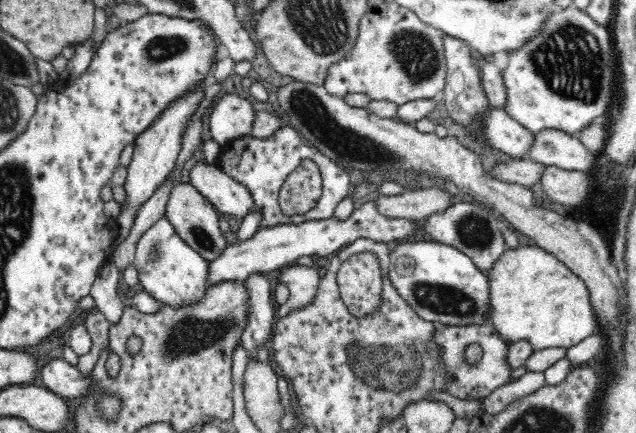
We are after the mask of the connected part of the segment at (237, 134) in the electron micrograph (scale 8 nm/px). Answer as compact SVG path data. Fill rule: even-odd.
M236 94L218 96L208 118L212 139L221 147L230 144L232 140L252 136L255 114L254 106L247 99Z

